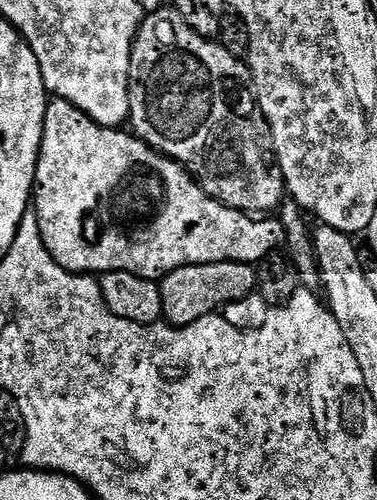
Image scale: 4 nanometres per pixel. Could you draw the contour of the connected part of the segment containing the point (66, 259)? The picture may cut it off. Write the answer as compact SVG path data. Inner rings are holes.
M62 98L50 99L45 106L41 153L37 159L37 178L33 182L31 204L36 211L41 237L49 253L66 268L84 270L89 274L123 270L153 280L162 277L171 269L181 268L185 264L214 264L215 262L223 262L226 258L245 258L248 257L245 255L249 252L249 244L255 243L257 232L261 232L265 228L264 222L261 221L264 219L242 212L240 208L229 208L220 200L216 200L214 196L209 196L182 164L172 160L170 156L159 155L157 149L146 144L140 136L121 128L105 128L104 125L97 124L96 121L92 120L83 110L74 106L70 100Z

